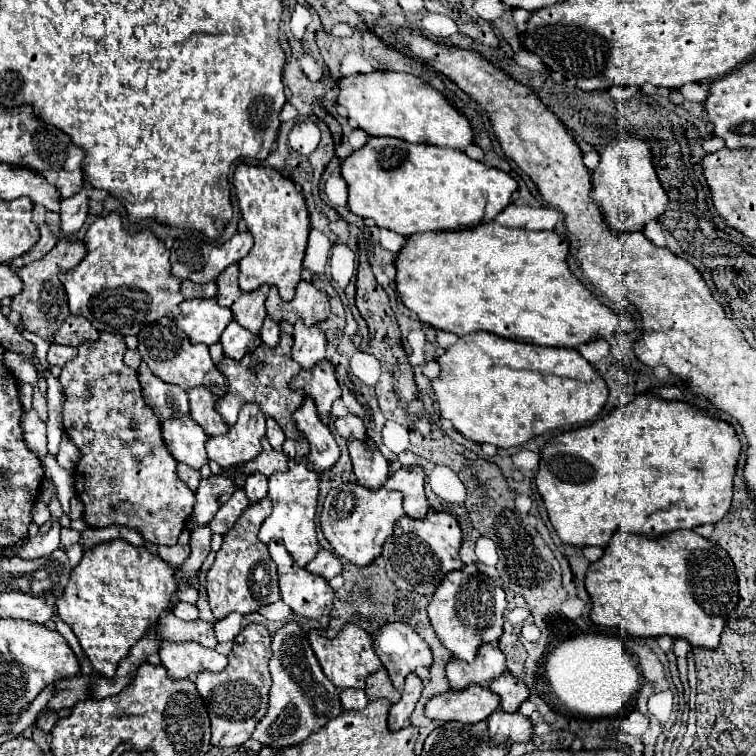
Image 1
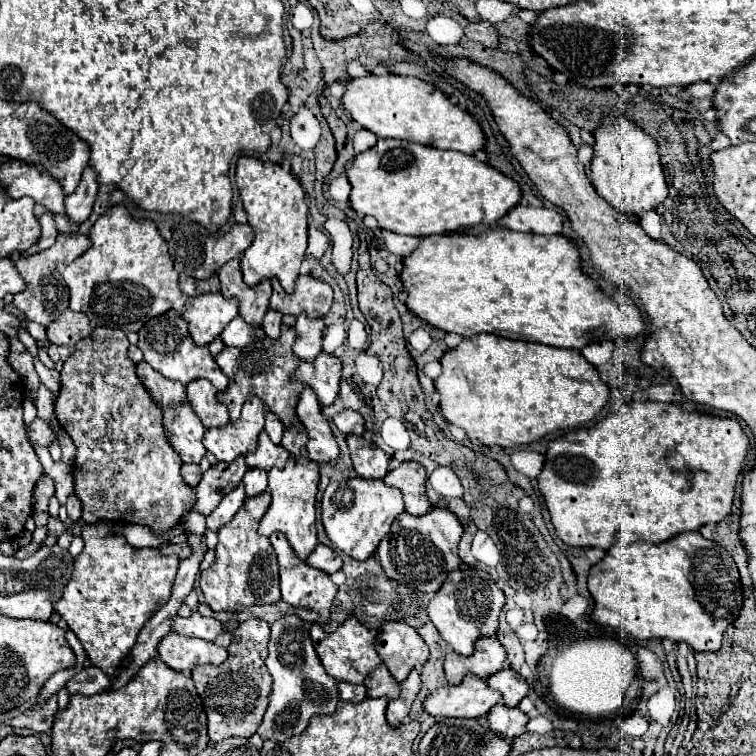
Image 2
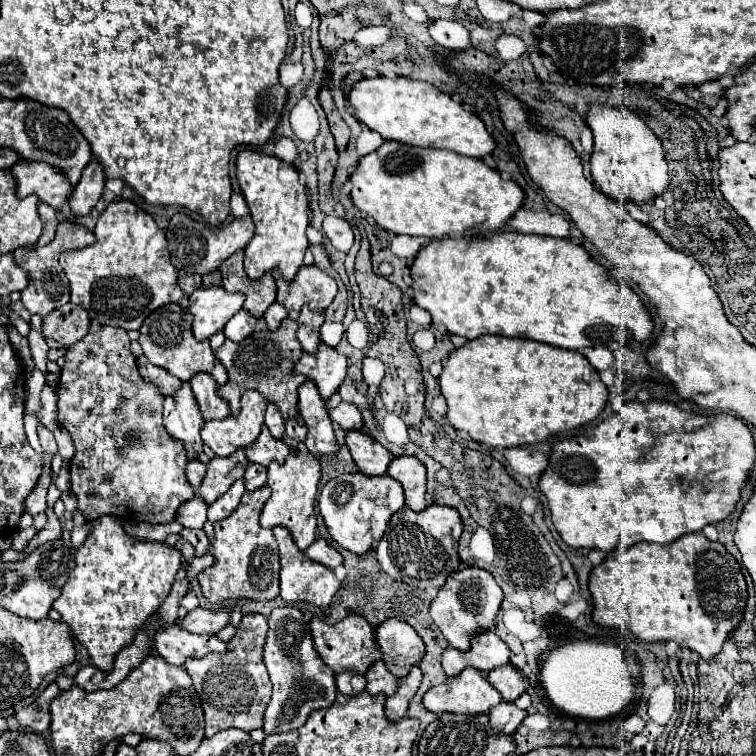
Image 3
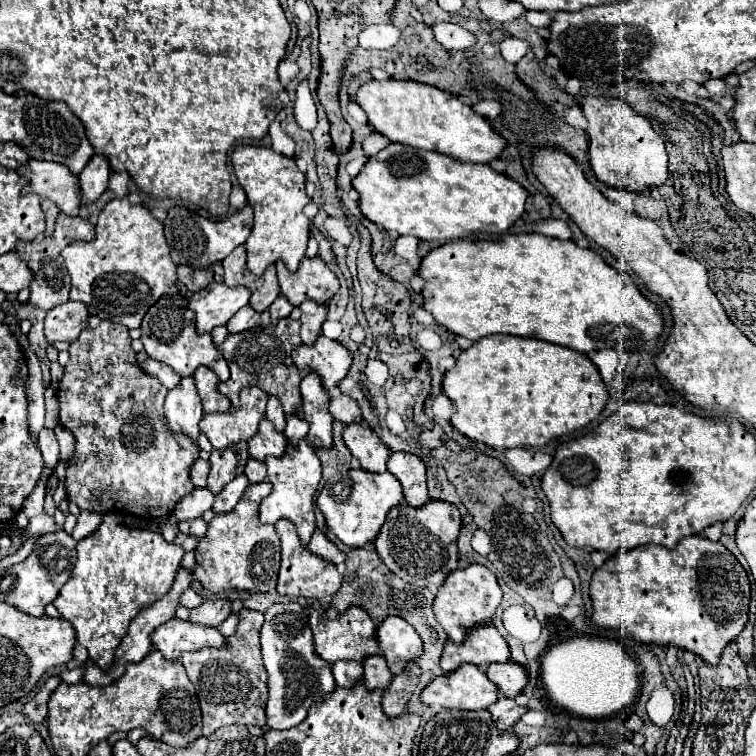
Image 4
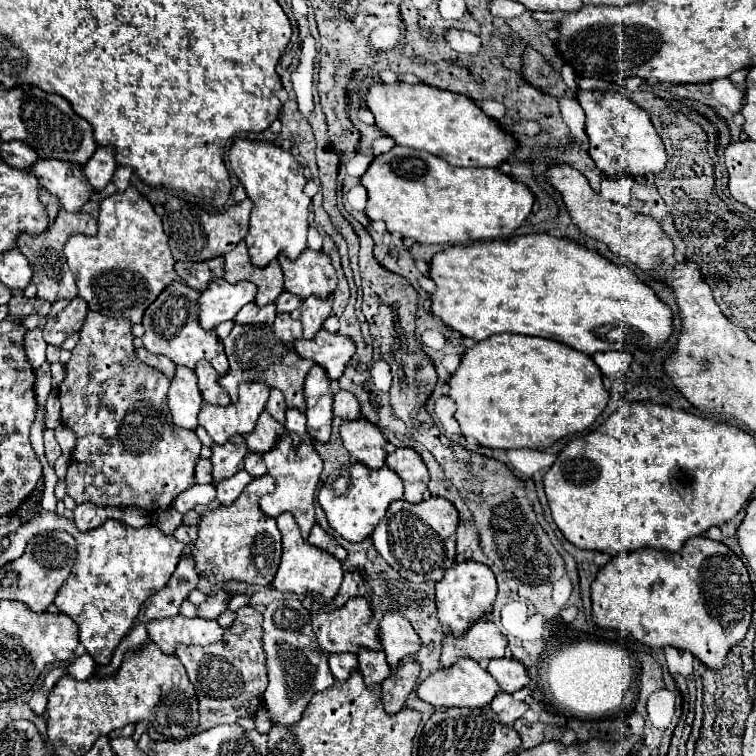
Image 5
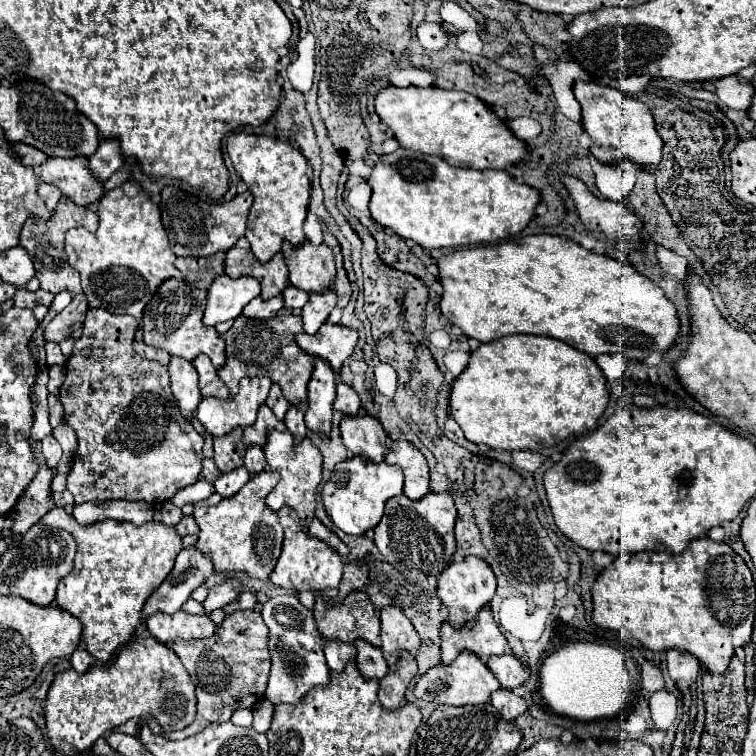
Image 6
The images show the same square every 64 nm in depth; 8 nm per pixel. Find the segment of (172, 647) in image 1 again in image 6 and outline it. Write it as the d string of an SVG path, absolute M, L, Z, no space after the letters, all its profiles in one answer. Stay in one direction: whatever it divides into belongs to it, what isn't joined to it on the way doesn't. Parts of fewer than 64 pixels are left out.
M184 610L168 616L164 612L154 612L146 620L148 632L164 644L172 644L176 638L198 640L208 638L216 632L216 624L206 614L188 614Z

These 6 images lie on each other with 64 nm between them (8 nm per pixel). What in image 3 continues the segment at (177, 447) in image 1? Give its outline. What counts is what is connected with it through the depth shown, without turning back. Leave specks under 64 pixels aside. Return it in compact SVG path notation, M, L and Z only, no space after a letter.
M184 382L176 396L166 396L164 400L164 426L170 436L184 442L190 460L202 452L202 424L204 418L200 416L200 408L196 408L196 400L192 400L192 388Z

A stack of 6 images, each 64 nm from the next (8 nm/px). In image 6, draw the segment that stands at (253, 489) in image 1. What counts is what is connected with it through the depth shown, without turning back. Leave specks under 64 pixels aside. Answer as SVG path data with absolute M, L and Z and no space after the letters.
M250 444L246 448L246 456L244 456L244 466L250 470L250 474L258 474L266 468L266 460L264 460L264 452L260 446Z

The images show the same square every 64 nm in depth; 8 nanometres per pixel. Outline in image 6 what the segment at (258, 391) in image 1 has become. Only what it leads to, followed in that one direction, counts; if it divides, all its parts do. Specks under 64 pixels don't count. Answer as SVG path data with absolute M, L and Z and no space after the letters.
M282 308L272 320L244 320L244 316L238 316L232 328L222 336L226 340L226 364L218 368L218 376L228 386L230 396L238 392L238 382L244 376L268 376L272 382L280 384L284 398L290 404L306 400L314 356L300 352L300 346L294 340L298 332L302 332L302 318L294 316L288 308Z

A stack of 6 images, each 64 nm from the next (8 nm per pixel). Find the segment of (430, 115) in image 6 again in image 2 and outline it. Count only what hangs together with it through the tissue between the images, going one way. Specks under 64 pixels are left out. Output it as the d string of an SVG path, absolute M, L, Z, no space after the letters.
M364 76L352 78L342 98L342 106L348 110L352 120L362 128L378 134L378 138L400 138L422 146L448 148L474 156L486 148L482 126L474 116L452 104L444 92L436 86L408 76Z

